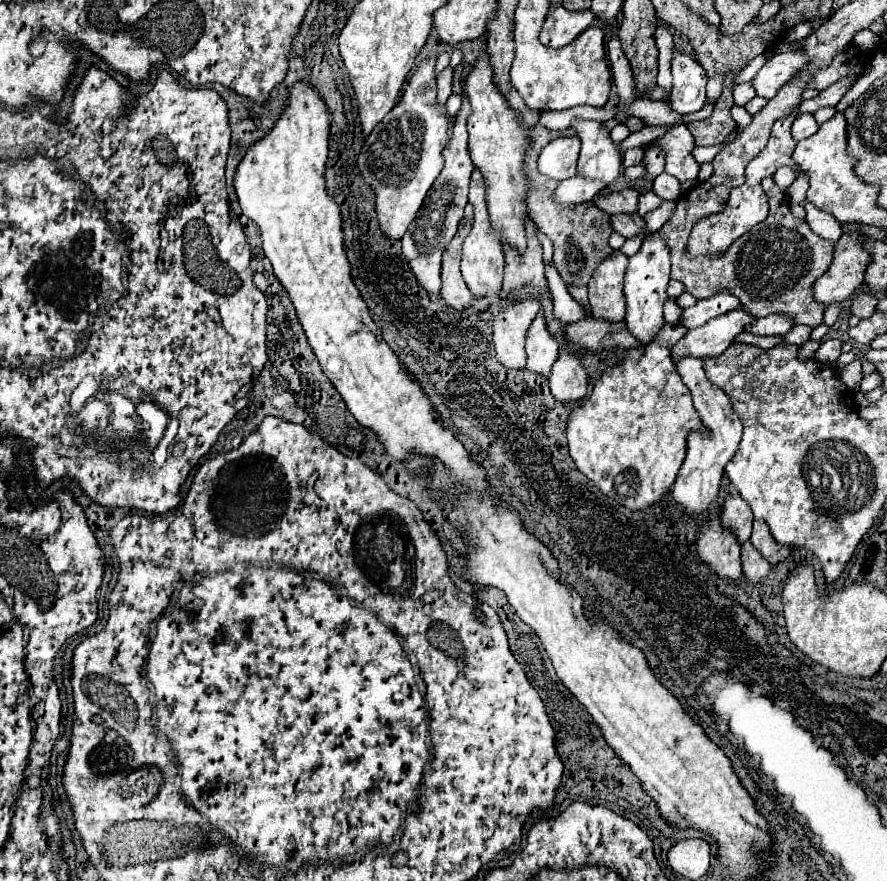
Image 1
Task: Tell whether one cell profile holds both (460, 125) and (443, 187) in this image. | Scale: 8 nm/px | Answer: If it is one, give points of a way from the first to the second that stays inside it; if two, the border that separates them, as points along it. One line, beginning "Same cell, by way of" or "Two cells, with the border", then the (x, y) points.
Same cell, by way of (450, 157)

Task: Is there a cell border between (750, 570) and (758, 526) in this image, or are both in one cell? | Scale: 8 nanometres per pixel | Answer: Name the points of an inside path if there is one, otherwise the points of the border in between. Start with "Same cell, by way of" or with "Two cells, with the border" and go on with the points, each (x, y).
Two cells, with the border (750, 540), (751, 543), (757, 548), (757, 551), (761, 553), (761, 555), (767, 561), (769, 561), (769, 563), (772, 566)

